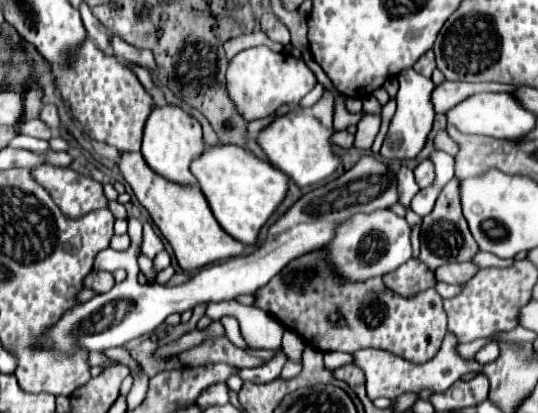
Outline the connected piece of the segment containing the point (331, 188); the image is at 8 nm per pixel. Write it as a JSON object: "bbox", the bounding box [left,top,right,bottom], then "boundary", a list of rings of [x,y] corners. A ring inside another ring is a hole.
{"bbox":[33,156,399,358],"boundary":[[[363,156],[351,170],[347,170],[343,176],[339,176],[337,180],[331,180],[327,182],[325,186],[313,190],[313,192],[307,192],[303,194],[295,204],[293,208],[287,210],[285,216],[281,216],[271,228],[269,228],[269,236],[267,240],[263,242],[263,246],[259,250],[255,250],[253,254],[249,256],[239,256],[239,258],[231,258],[231,260],[225,260],[221,264],[215,264],[211,268],[203,268],[197,276],[193,276],[189,282],[181,284],[181,286],[161,286],[161,284],[145,284],[141,286],[137,282],[137,274],[135,272],[129,272],[127,278],[119,284],[115,284],[109,292],[105,294],[97,294],[93,296],[89,302],[85,304],[79,304],[79,306],[73,306],[71,310],[67,310],[53,326],[49,326],[45,330],[43,336],[37,338],[37,342],[33,344],[35,350],[53,350],[55,354],[63,354],[67,358],[71,358],[77,350],[83,350],[83,352],[105,352],[107,348],[115,348],[115,346],[125,346],[129,340],[133,338],[139,338],[143,334],[151,334],[155,328],[159,328],[165,318],[169,314],[183,314],[185,310],[191,310],[193,306],[197,304],[203,304],[203,302],[221,302],[221,300],[231,300],[239,294],[253,294],[259,286],[265,286],[283,266],[287,266],[287,262],[291,262],[293,258],[299,258],[303,252],[309,252],[309,250],[317,250],[317,248],[323,248],[327,246],[333,236],[335,236],[335,230],[339,224],[343,224],[345,220],[349,220],[349,216],[355,216],[359,212],[363,214],[371,214],[375,210],[381,210],[381,208],[391,208],[393,204],[399,202],[399,190],[397,190],[397,176],[387,168],[385,162],[381,162],[379,158],[375,156]]]}

